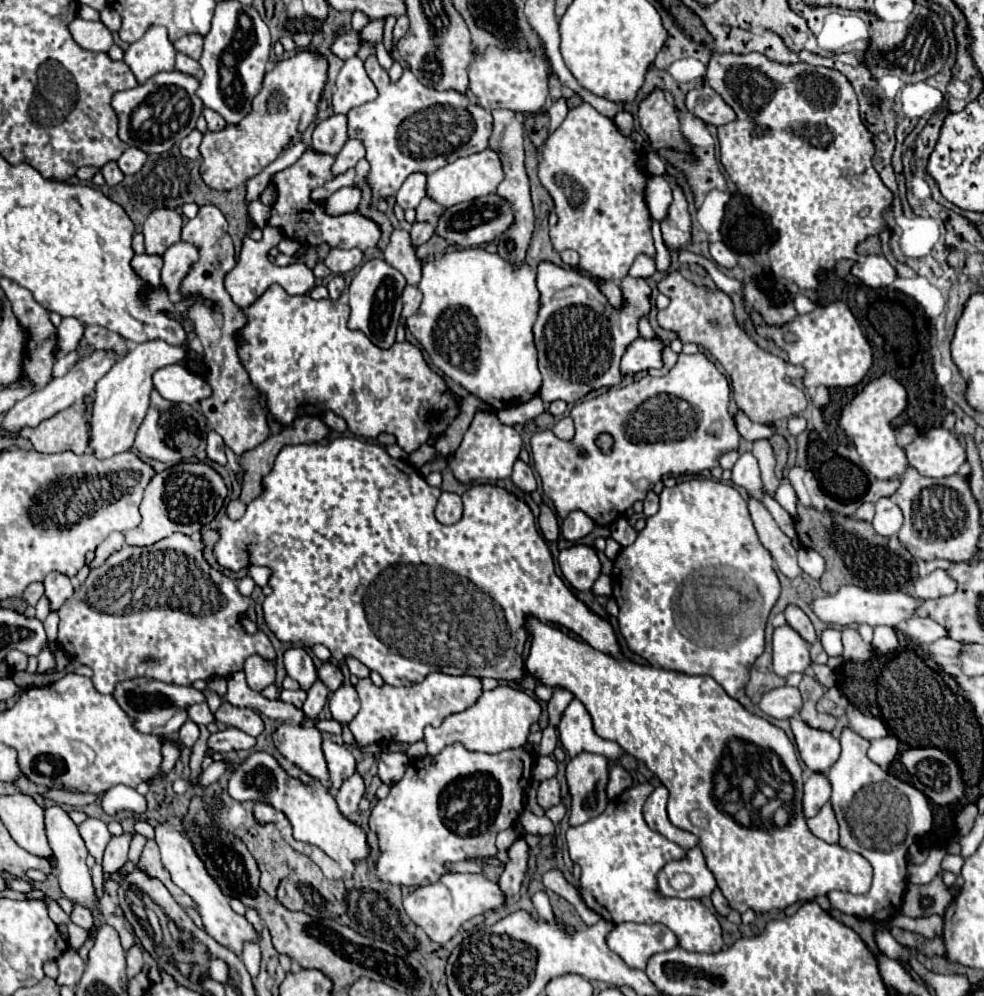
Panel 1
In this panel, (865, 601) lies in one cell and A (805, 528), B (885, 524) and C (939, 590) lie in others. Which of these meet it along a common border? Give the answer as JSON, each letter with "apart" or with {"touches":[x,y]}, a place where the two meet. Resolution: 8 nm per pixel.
{"A":{"touches":[868,589]},"B":"apart","C":{"touches":[914,598]}}

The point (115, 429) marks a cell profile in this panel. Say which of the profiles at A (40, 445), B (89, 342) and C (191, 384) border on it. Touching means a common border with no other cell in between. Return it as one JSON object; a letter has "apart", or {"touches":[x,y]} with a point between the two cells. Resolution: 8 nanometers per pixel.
{"A":{"touches":[88,428]},"B":{"touches":[126,352]},"C":{"touches":[162,368]}}

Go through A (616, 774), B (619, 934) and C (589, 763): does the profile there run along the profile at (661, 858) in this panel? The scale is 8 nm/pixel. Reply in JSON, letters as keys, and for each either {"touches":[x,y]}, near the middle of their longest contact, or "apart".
{"A":{"touches":[622,792]},"B":{"touches":[651,923]},"C":{"touches":[592,818]}}

